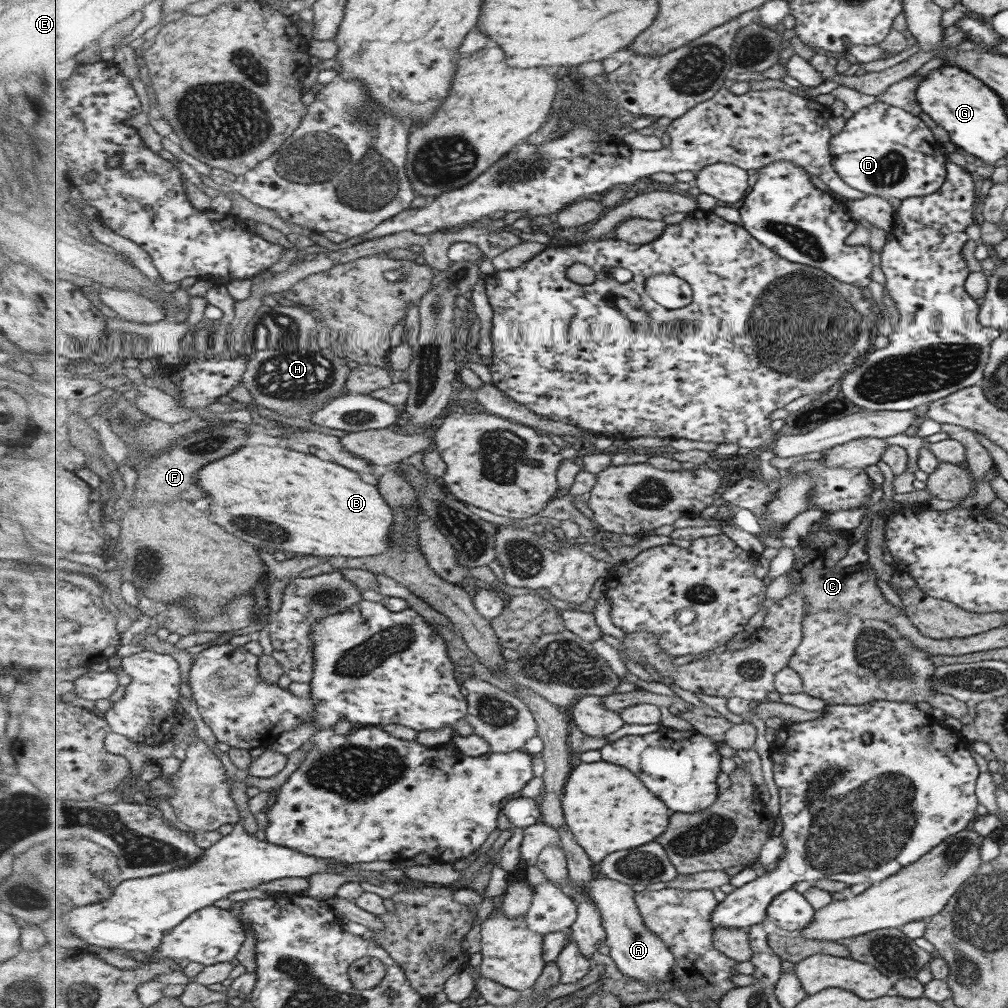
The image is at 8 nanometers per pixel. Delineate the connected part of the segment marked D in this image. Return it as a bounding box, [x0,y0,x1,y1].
[829,101,947,198]

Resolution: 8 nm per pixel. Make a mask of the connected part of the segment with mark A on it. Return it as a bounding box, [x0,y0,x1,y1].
[588,871,678,985]

